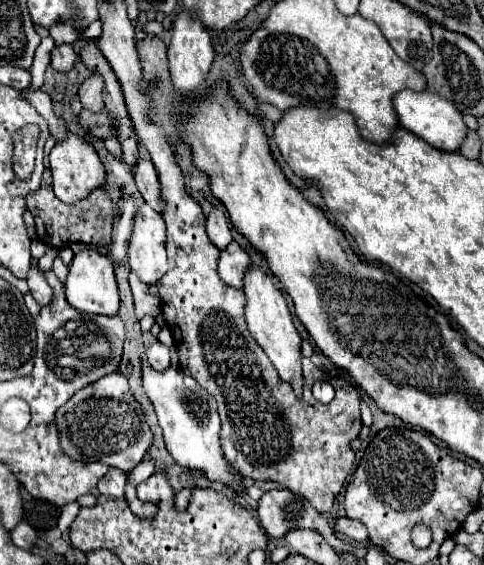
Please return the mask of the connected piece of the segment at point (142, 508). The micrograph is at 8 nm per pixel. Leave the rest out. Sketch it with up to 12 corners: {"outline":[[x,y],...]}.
{"outline":[[126,481],[125,497],[132,513],[154,518],[158,507],[137,498],[136,487]]}

